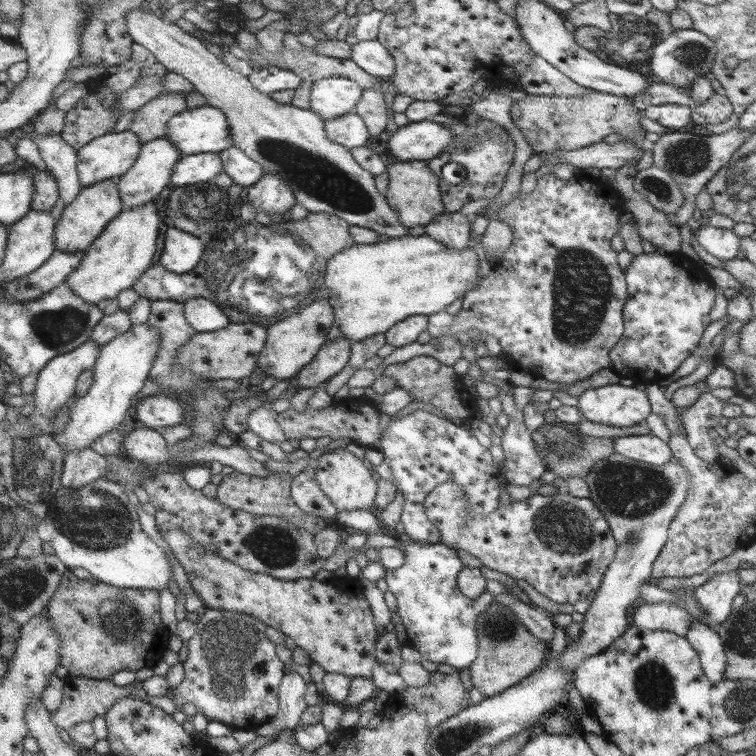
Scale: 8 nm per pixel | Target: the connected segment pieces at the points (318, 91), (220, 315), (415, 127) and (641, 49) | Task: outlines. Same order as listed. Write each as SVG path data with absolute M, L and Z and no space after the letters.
M343 76L321 78L311 85L311 112L324 122L340 119L352 114L362 98L363 88L355 80Z
M196 297L183 302L188 324L197 332L214 332L230 322L230 315L215 300Z
M422 120L398 127L397 132L388 140L388 151L401 162L428 162L448 152L452 142L454 135L446 127L430 120Z
M634 15L615 16L612 18L612 26L610 32L595 26L581 26L574 29L574 39L604 61L626 68L631 64L649 62L654 47L667 37L647 17L638 18Z

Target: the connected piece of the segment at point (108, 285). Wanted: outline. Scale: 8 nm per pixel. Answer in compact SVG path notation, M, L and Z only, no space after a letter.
M146 202L138 208L124 210L107 224L106 230L85 252L80 267L66 280L72 290L84 300L98 304L101 300L116 298L118 292L127 289L152 266L156 254L160 214L153 202Z

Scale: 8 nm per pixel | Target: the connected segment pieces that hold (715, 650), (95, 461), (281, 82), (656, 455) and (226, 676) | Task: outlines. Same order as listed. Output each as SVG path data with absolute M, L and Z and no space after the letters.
M701 623L692 624L685 638L694 646L695 652L700 657L706 679L712 683L712 686L722 683L728 664L727 650L722 638L716 631Z
M90 447L70 449L64 455L61 486L69 489L84 486L100 479L108 467L105 456Z
M269 64L262 69L253 70L249 77L256 89L268 94L296 89L302 84L302 78L295 72L282 70Z
M652 433L650 435L628 435L615 438L613 449L616 454L626 456L630 460L656 466L664 466L674 456L670 445Z
M208 609L195 620L196 634L188 640L188 657L183 663L186 672L184 680L176 687L170 687L165 694L175 706L186 702L194 704L208 721L223 722L232 730L256 731L259 726L271 722L278 714L278 684L284 677L284 664L276 656L276 644L268 640L266 626L258 618L242 612Z

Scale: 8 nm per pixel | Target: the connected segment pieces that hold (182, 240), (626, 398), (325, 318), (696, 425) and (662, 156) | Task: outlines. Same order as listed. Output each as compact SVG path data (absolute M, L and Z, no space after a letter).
M168 228L164 238L164 250L160 256L160 265L164 269L175 274L187 274L198 267L204 244L196 236L183 229Z
M615 383L585 390L578 397L577 408L583 420L622 428L645 423L650 414L648 398L635 385L626 388Z
M322 297L291 314L284 320L277 320L267 325L266 346L259 354L260 372L276 380L286 380L298 375L299 371L310 364L319 354L320 348L328 341L328 332L334 324L333 308L328 303L329 297Z
M703 390L699 400L683 411L688 444L695 449L696 456L708 464L721 462L714 440L708 432L719 424L724 406L724 401L717 400L712 393Z
M735 127L720 135L708 136L705 132L697 135L681 131L668 131L654 144L653 166L671 174L682 192L683 208L676 212L675 220L678 224L692 223L692 213L695 209L696 197L705 189L708 182L718 173L724 164L734 156L736 150L741 148L751 133Z

